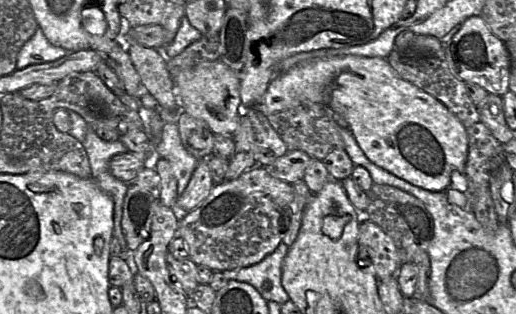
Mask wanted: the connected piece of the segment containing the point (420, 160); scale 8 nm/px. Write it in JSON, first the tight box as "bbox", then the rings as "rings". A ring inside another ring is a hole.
{"bbox":[258,55,468,191],"rings":[[[358,55],[336,56],[330,58],[312,59],[307,62],[303,62],[290,70],[276,75],[269,83],[265,94],[258,106],[266,116],[272,113],[277,113],[289,108],[296,107],[305,102],[319,103],[325,107],[330,108],[333,112],[340,114],[349,124],[349,128],[352,131],[357,143],[373,163],[377,166],[389,171],[397,177],[404,179],[405,181],[424,188],[429,191],[443,191],[450,187],[451,174],[457,170],[463,174],[465,165],[468,158],[468,135],[464,124],[438,99],[430,95],[429,93],[421,90],[417,86],[413,85],[409,81],[402,79],[392,68],[386,58],[382,57],[364,57]]]}

